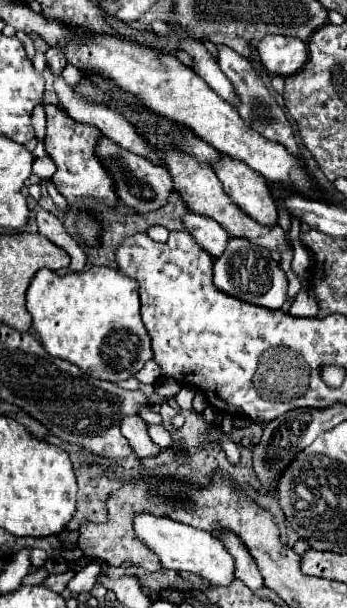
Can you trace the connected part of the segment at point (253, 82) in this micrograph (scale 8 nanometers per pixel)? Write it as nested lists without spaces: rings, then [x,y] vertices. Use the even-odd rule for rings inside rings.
[[[221,45],[221,47],[219,47],[219,67],[221,67],[221,71],[229,77],[231,85],[233,85],[233,91],[237,93],[237,101],[239,101],[237,111],[239,111],[241,119],[243,119],[253,131],[261,133],[261,135],[263,135],[265,139],[269,139],[269,141],[277,141],[277,143],[285,145],[285,149],[287,149],[291,155],[295,155],[295,157],[301,159],[297,141],[295,141],[295,137],[293,137],[293,129],[291,129],[291,125],[289,125],[289,121],[287,121],[283,109],[277,105],[275,97],[273,97],[271,91],[265,87],[263,79],[255,73],[255,69],[251,67],[251,63],[249,63],[247,59],[243,59],[241,55],[237,55],[235,51],[231,51],[231,49],[227,49],[225,45]]]

